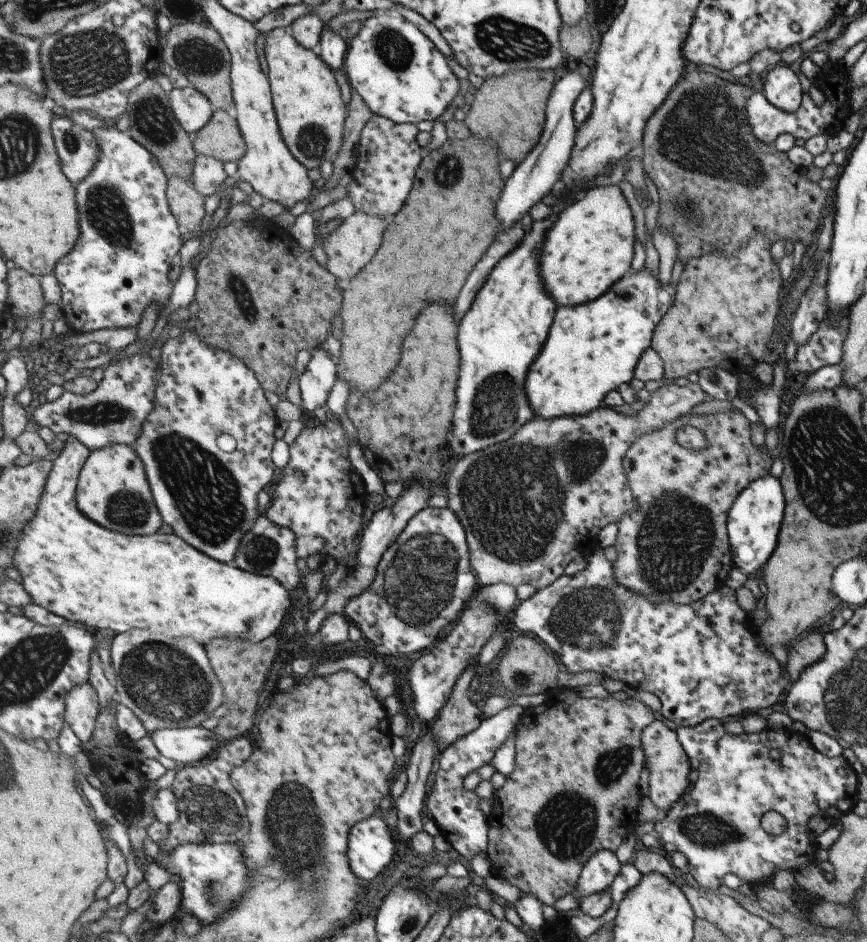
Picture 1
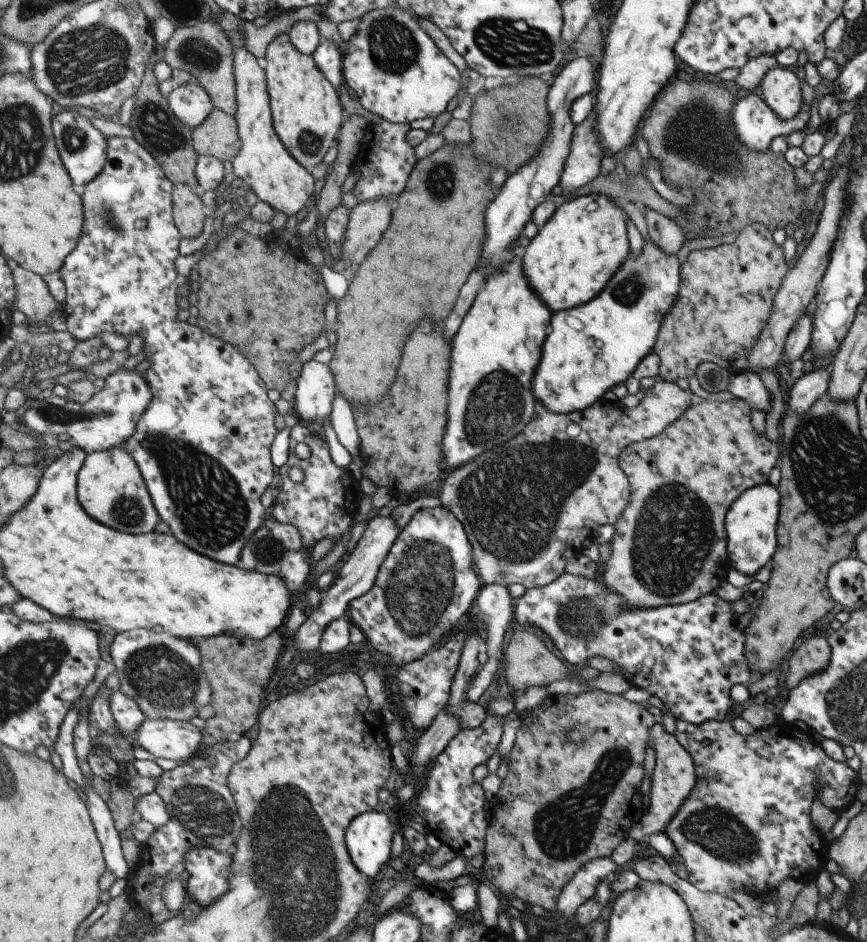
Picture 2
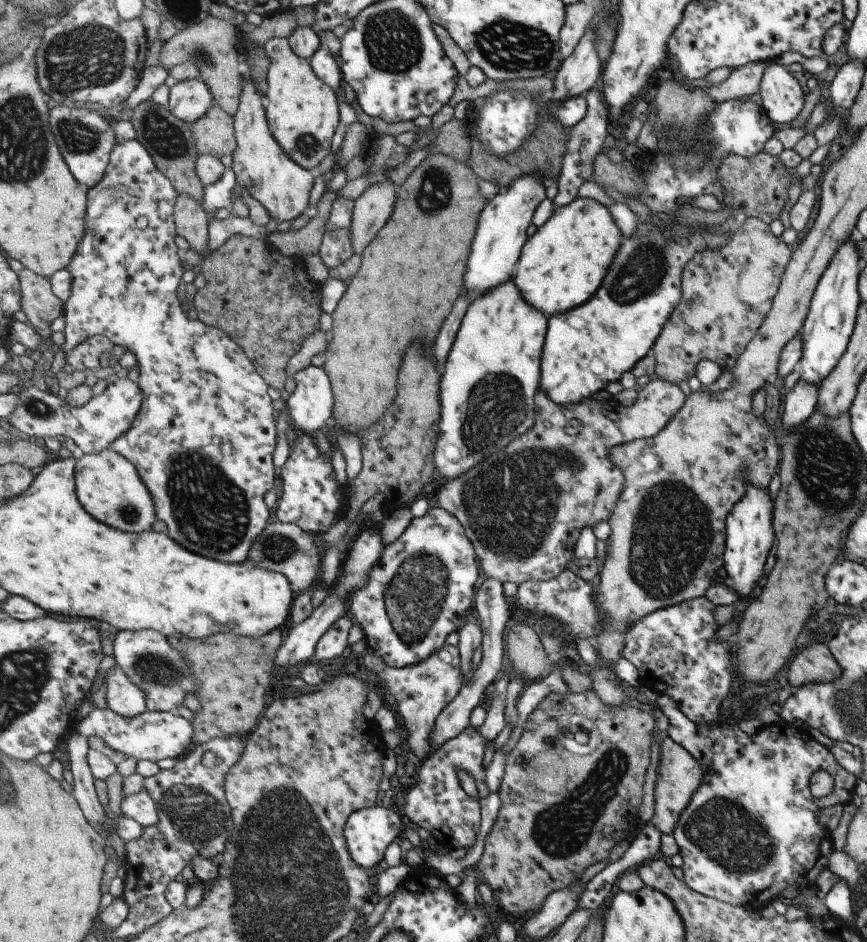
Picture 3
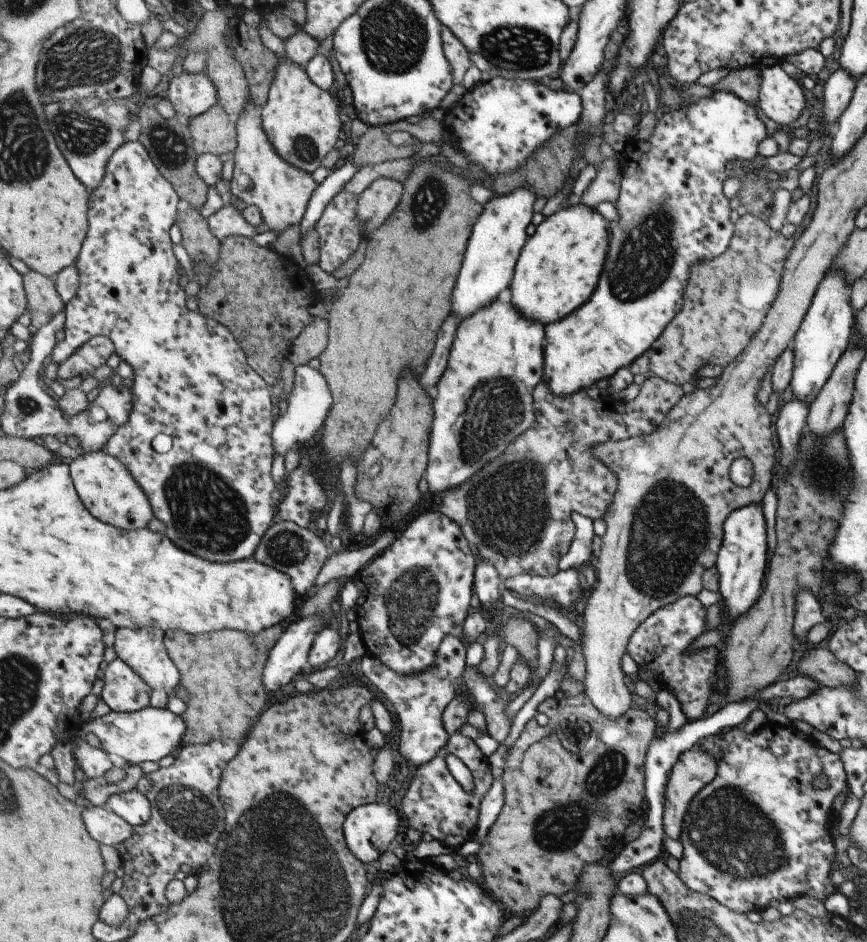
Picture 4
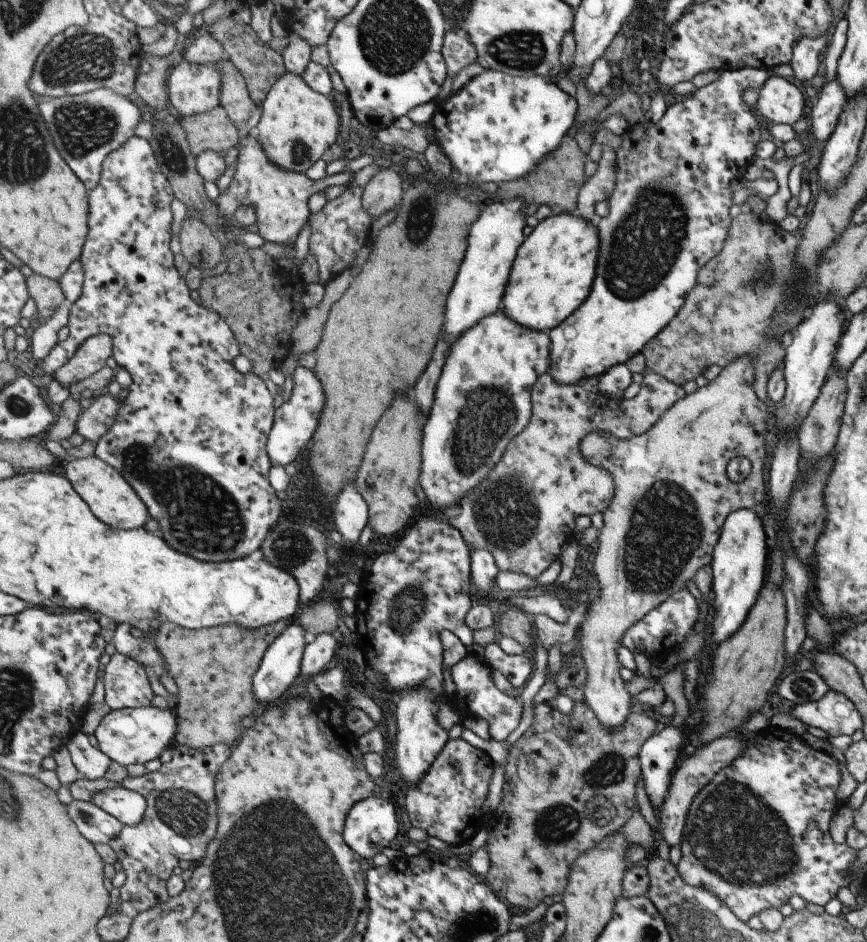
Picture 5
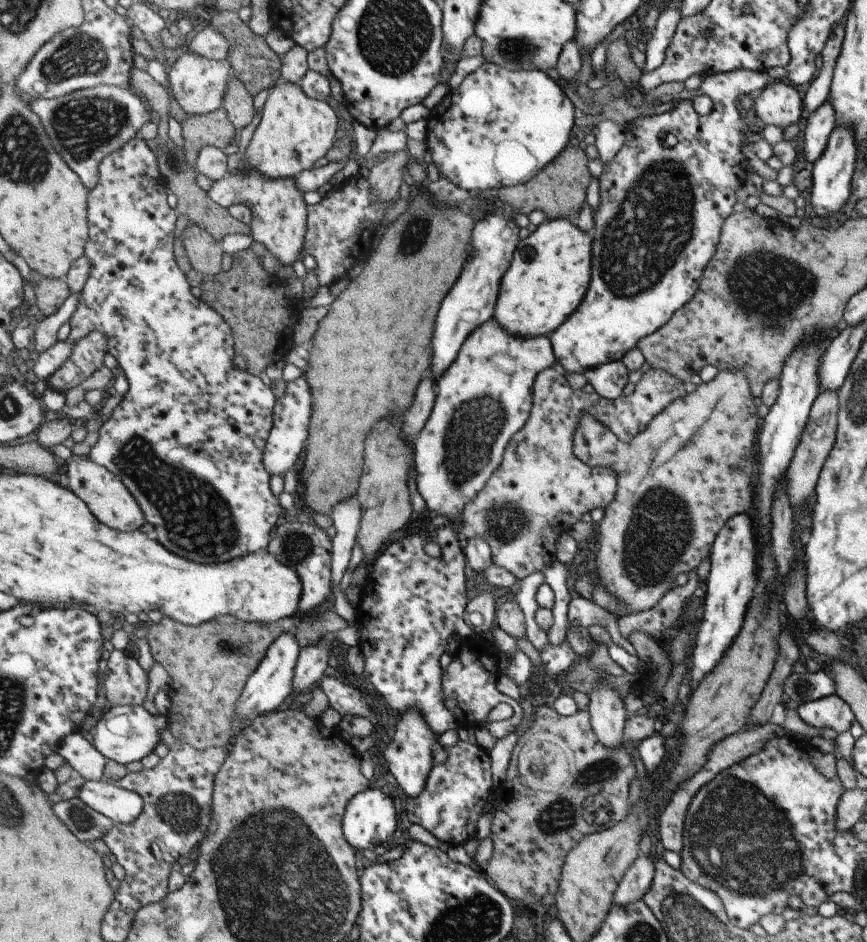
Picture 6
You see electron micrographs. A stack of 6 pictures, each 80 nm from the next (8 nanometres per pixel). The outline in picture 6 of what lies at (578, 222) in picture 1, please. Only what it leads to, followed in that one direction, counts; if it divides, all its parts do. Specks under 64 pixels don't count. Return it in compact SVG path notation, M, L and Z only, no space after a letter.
M565 217L547 219L533 233L519 243L510 270L502 280L495 318L512 333L524 337L551 335L565 320L582 306L590 281L591 234L584 231L578 222Z

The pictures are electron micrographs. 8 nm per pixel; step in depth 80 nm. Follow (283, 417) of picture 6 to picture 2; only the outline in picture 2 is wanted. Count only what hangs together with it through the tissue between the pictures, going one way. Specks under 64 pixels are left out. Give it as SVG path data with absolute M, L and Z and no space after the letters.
M313 359L306 362L293 391L296 415L300 422L322 424L322 420L331 418L338 386L330 363L324 364Z

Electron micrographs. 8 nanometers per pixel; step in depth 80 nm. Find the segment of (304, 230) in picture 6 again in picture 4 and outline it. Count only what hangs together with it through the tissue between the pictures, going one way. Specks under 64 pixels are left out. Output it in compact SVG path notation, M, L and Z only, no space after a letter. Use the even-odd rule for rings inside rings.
M252 98L246 102L246 107L243 107L236 122L239 142L238 150L232 154L235 164L231 194L246 204L258 206L269 230L280 231L280 234L285 228L299 224L305 218L307 204L311 200L311 194L317 190L318 184L310 172L287 162L278 153L264 129L261 108ZM225 205L218 213L207 218L209 230L213 232L221 242L230 236L246 236L255 238L257 232L256 226L249 224L242 212L237 212L233 206Z

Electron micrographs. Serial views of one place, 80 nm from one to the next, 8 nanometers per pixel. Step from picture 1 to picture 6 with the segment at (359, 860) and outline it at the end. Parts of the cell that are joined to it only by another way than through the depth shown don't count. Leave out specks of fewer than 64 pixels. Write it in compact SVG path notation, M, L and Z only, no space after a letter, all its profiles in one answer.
M367 789L346 808L343 830L351 846L361 852L383 845L397 830L395 804L381 790Z

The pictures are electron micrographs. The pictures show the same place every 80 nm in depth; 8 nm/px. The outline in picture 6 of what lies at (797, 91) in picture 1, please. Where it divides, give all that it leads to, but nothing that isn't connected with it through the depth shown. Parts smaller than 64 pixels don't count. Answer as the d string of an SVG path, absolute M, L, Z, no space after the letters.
M771 80L755 98L755 114L766 124L785 128L801 118L802 99L786 80Z

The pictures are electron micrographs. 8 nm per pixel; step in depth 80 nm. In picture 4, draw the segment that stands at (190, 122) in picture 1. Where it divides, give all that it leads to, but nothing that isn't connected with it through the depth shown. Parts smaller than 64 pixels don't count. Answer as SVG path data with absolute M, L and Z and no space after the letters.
M207 71L185 73L169 82L167 98L177 116L188 121L218 104L218 89Z

